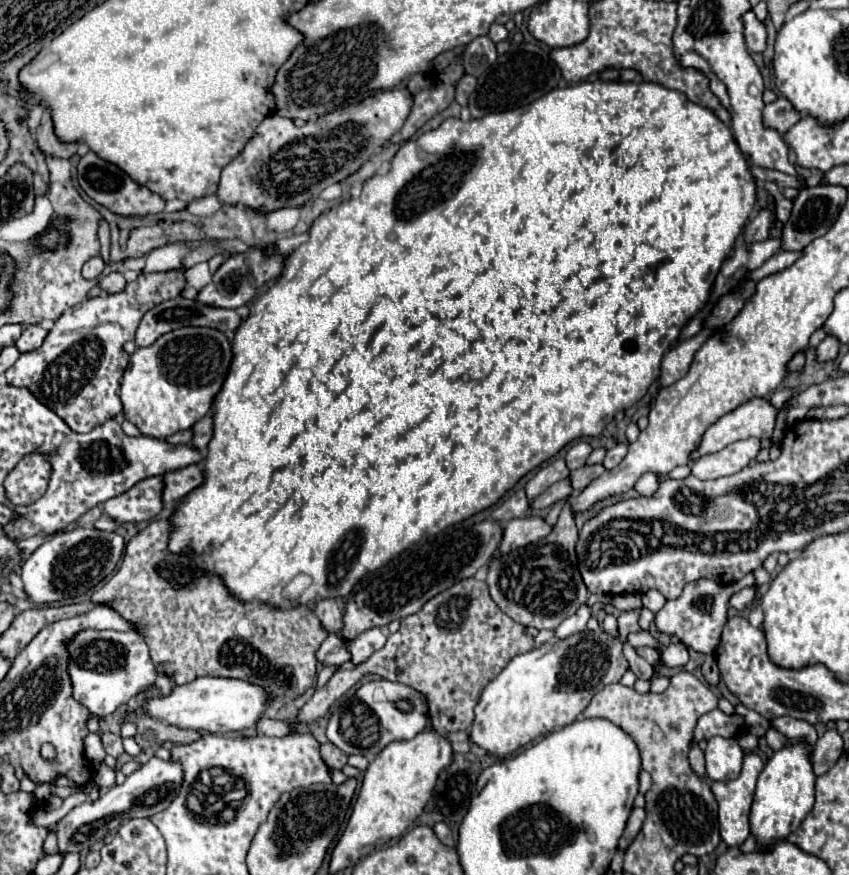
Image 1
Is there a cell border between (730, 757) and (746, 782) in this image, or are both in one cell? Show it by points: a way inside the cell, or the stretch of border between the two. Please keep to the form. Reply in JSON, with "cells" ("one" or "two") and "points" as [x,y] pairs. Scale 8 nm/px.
{"cells":"two","points":[[711,781],[726,781],[736,779],[740,775],[745,753]]}

